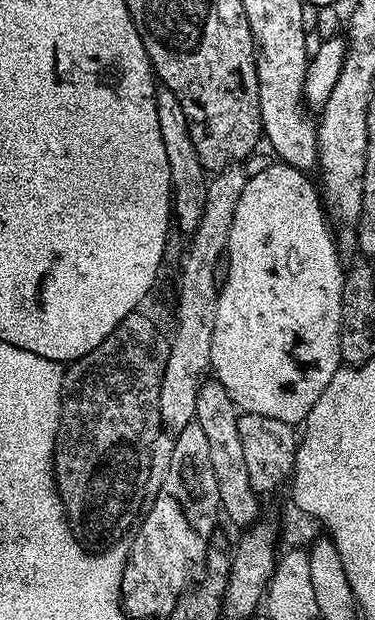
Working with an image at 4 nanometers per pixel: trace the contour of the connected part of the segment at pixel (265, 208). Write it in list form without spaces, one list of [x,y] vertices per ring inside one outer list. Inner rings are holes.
[[[273,161],[270,167],[248,176],[245,188],[239,197],[239,205],[235,205],[235,217],[231,221],[228,247],[232,250],[232,266],[228,286],[224,294],[218,297],[215,309],[215,329],[211,341],[211,371],[218,383],[224,385],[227,393],[242,412],[263,417],[275,417],[275,421],[283,421],[290,425],[304,424],[307,413],[311,413],[311,405],[319,401],[319,393],[327,389],[333,374],[339,369],[339,325],[341,324],[341,290],[343,289],[343,266],[337,260],[337,247],[329,233],[323,216],[318,196],[305,184],[306,176],[295,167],[286,163]]]

